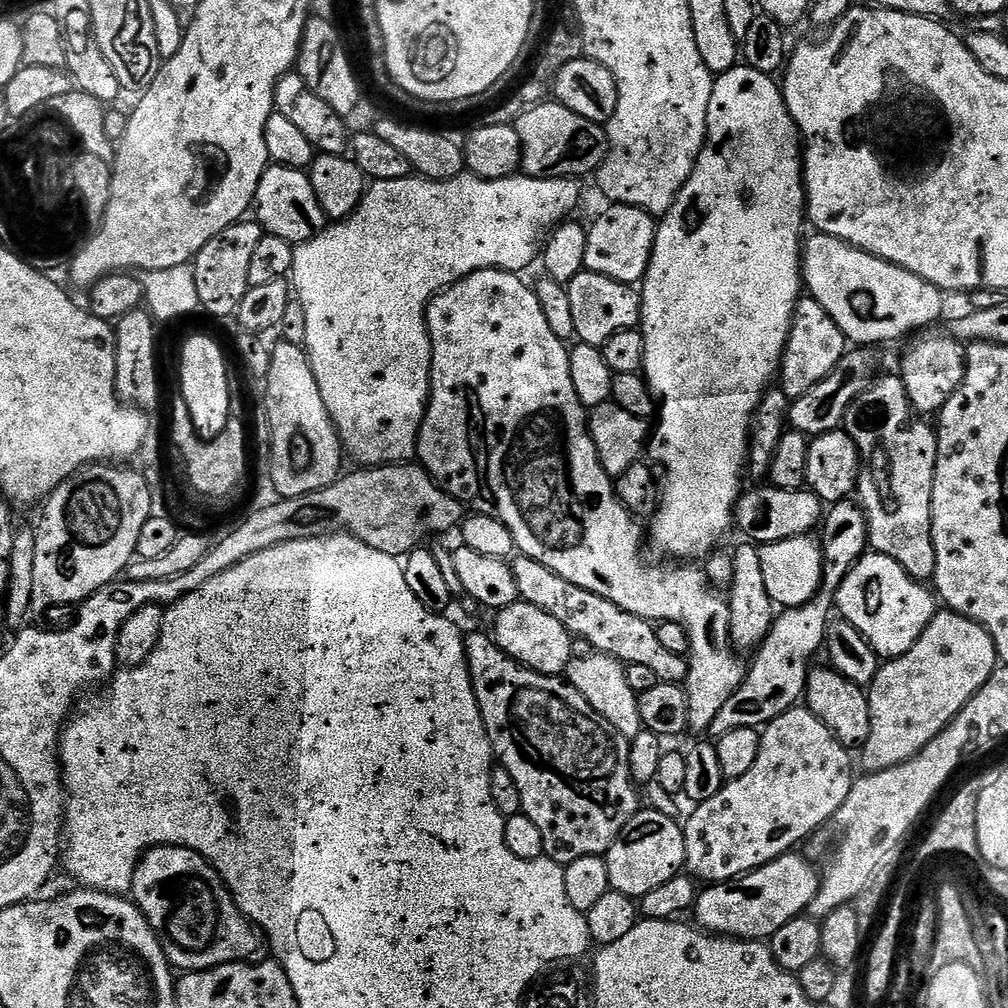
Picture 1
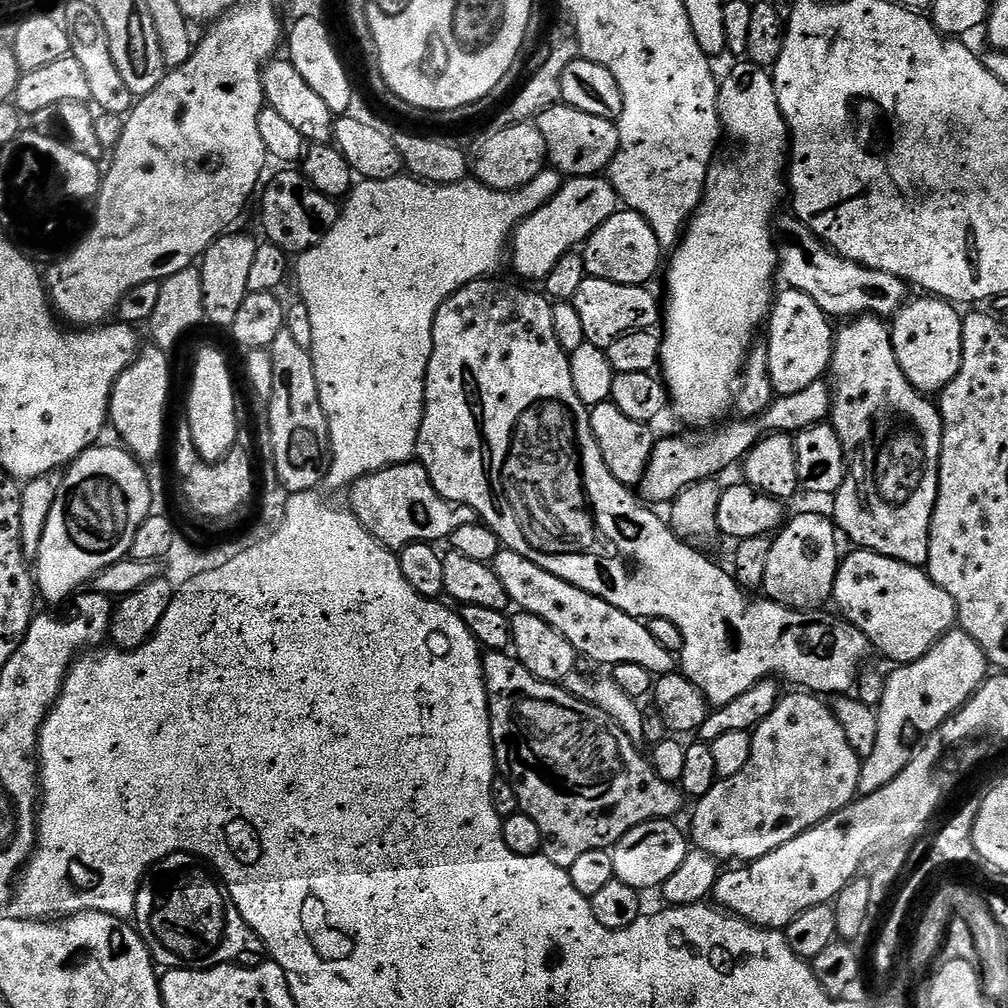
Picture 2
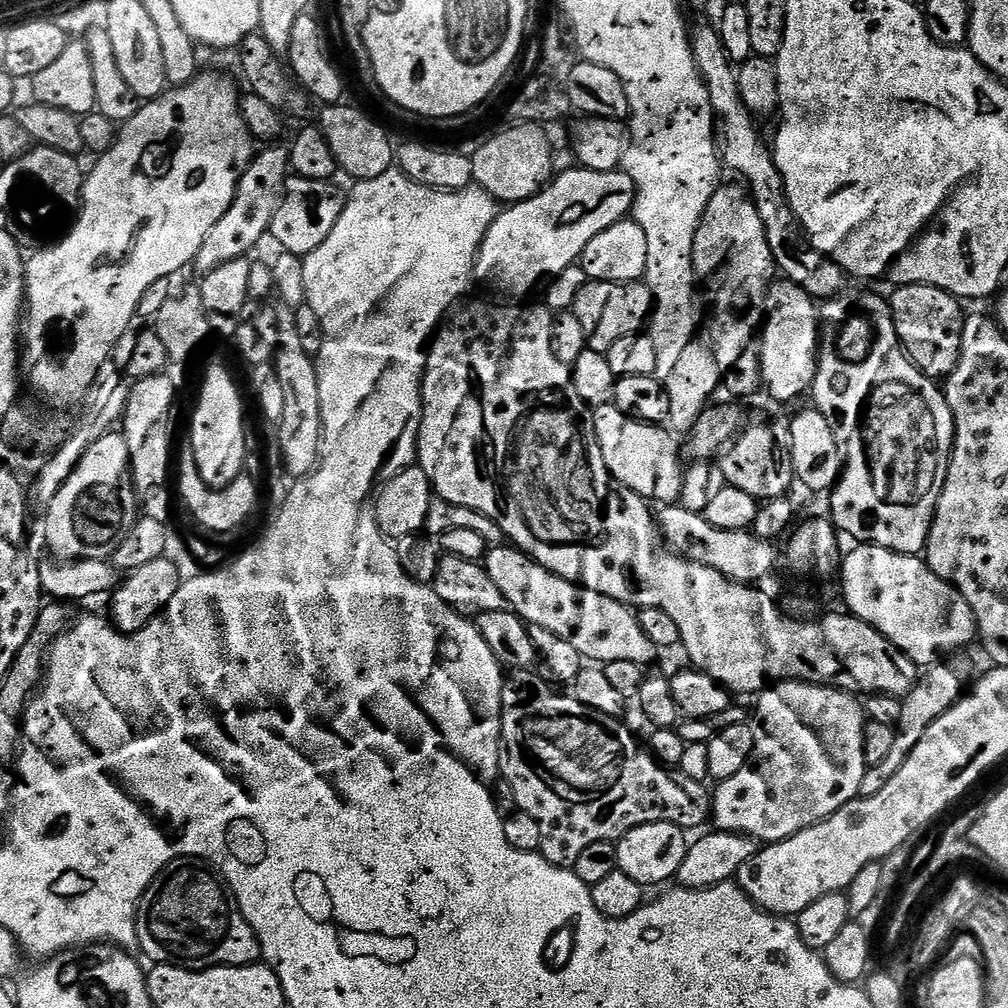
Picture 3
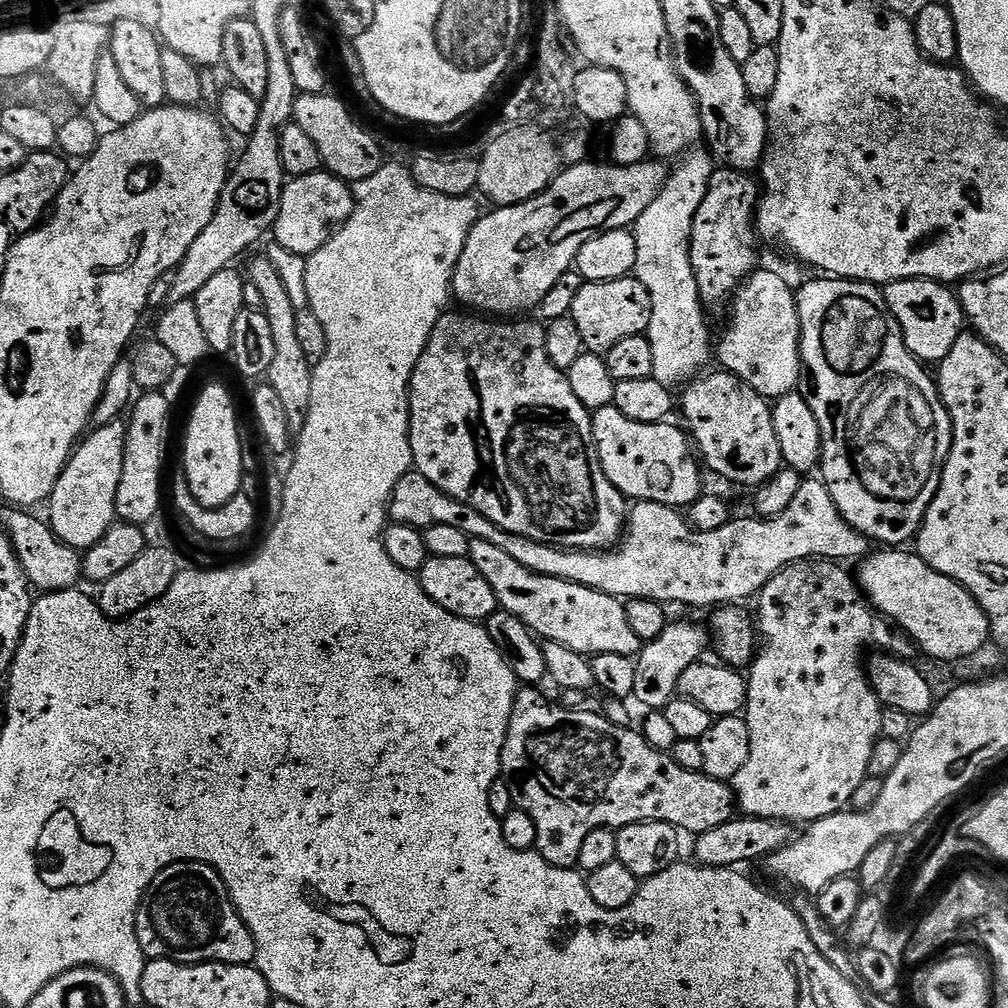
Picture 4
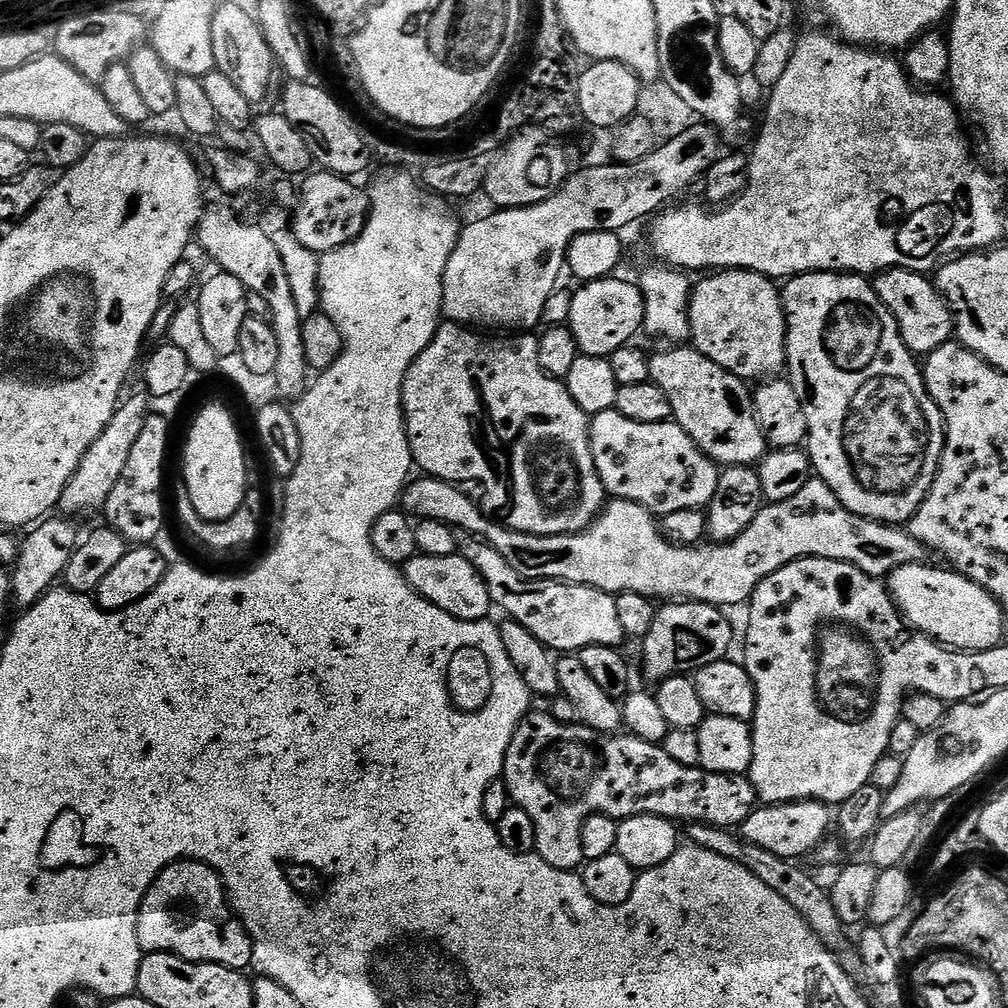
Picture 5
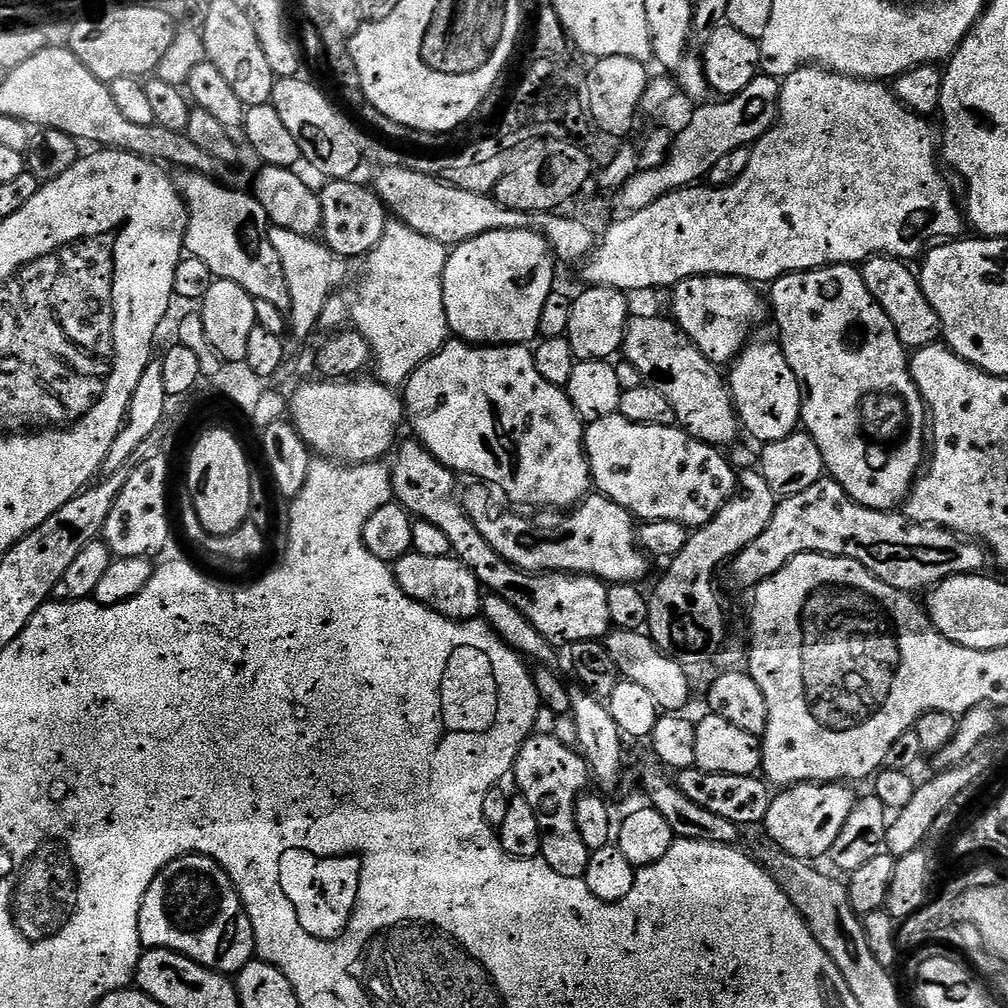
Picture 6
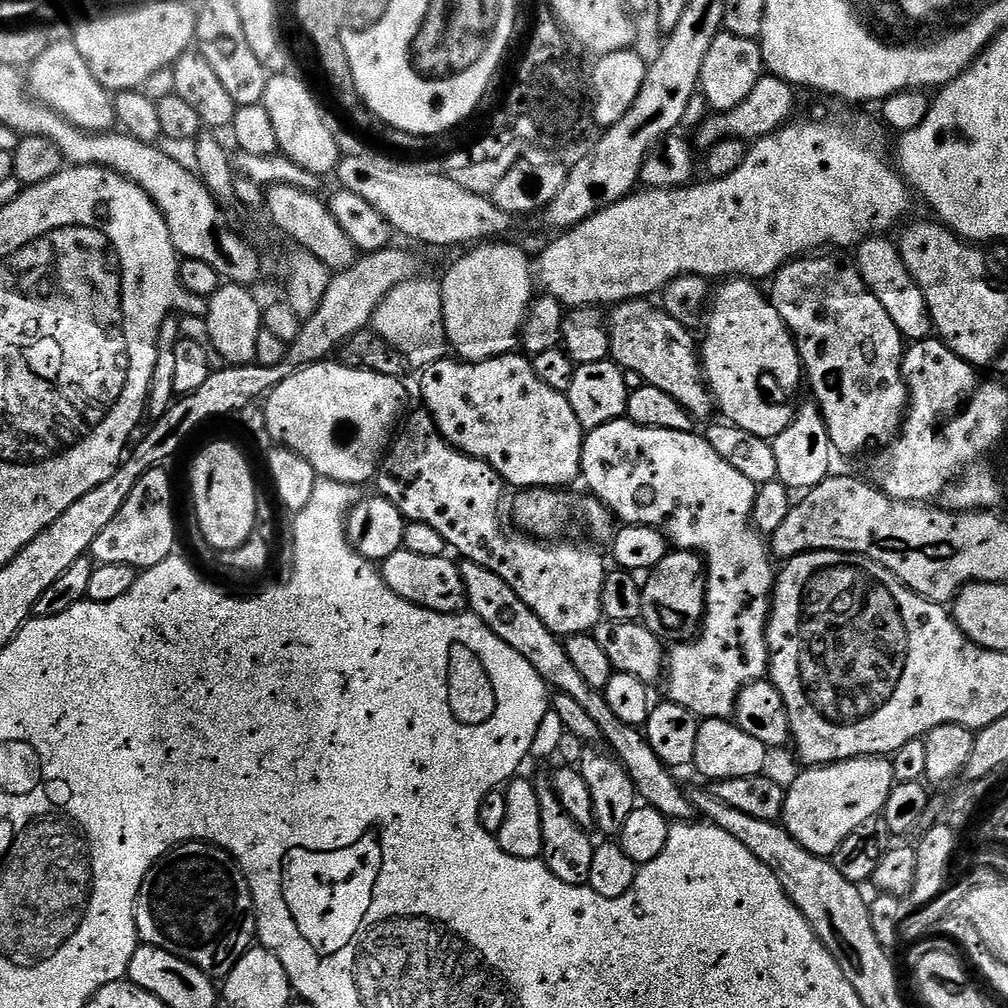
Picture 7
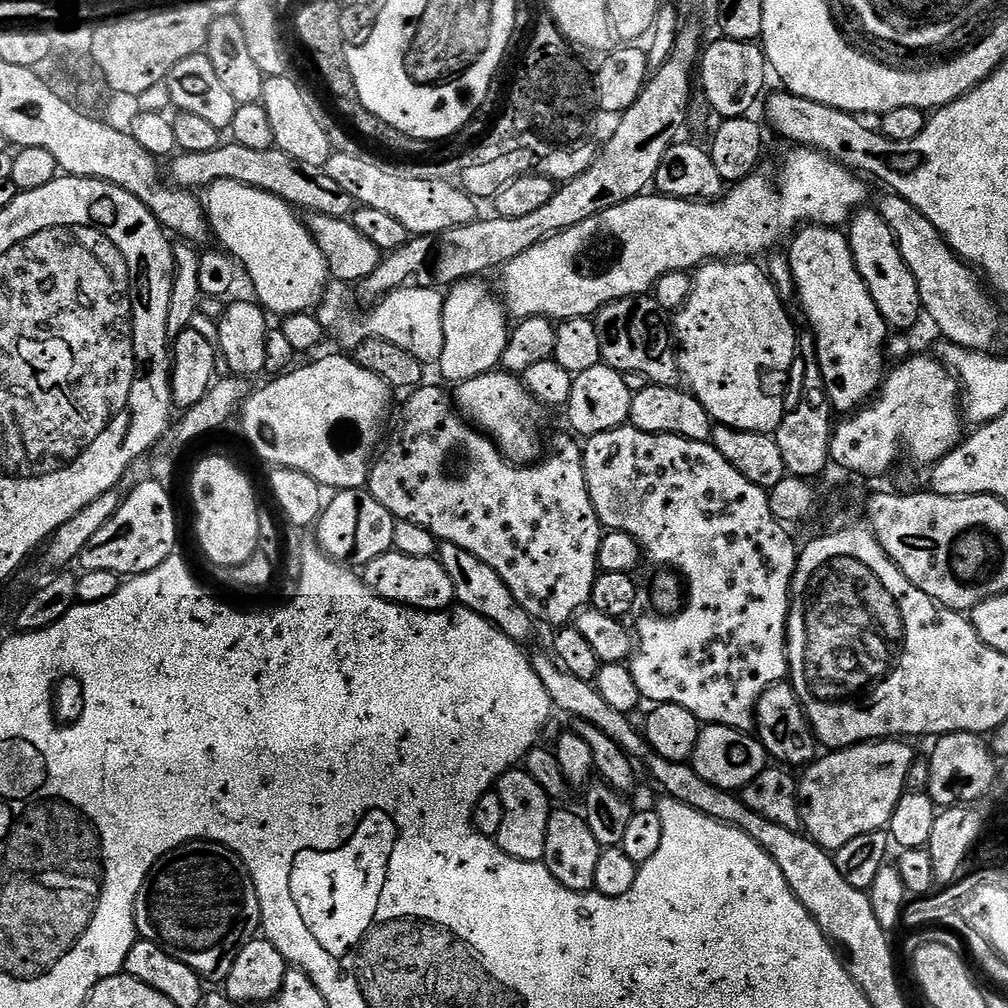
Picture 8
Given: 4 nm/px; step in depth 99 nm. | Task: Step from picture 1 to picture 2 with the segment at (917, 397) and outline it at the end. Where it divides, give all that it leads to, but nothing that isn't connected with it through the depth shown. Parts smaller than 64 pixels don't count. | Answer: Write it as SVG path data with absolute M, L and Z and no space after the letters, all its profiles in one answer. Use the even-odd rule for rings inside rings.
M931 294L909 299L890 324L898 366L919 392L939 394L962 366L962 312L957 305Z

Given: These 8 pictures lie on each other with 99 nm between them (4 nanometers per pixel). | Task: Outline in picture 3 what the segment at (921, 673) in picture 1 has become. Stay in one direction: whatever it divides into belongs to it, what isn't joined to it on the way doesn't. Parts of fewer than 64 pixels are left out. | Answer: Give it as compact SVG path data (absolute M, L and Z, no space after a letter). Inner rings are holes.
M940 662L935 666L929 667L913 686L912 693L909 696L903 697L902 714L900 715L898 731L894 738L894 747L890 750L890 754L887 755L886 762L882 762L878 766L868 768L865 771L862 778L862 786L860 787L861 797L878 794L878 790L882 790L882 786L886 786L886 782L890 782L890 778L894 778L894 774L898 774L902 762L906 762L910 750L914 750L914 746L918 746L922 734L926 734L928 727L943 712L950 710L950 706L954 706L956 701L964 695L966 691L964 679L968 676L967 670L960 664L943 663Z

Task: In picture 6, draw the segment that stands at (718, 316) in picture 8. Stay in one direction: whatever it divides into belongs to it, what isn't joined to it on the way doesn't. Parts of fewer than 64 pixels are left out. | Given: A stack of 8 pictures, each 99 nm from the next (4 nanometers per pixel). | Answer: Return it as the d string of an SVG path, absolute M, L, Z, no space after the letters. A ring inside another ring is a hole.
M749 343L744 351L731 361L732 373L729 371L726 379L743 431L760 440L761 445L766 445L770 442L778 442L797 431L801 423L800 383L790 362L786 362L786 354L779 343L756 343Z

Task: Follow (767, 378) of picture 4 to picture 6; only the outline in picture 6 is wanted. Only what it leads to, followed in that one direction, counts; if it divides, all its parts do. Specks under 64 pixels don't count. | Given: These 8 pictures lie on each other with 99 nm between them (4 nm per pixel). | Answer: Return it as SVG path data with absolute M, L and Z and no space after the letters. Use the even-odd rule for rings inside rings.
M691 276L671 289L670 316L708 360L724 366L744 351L753 339L752 331L763 322L764 312L766 316L766 300L759 291L753 281L737 276Z

